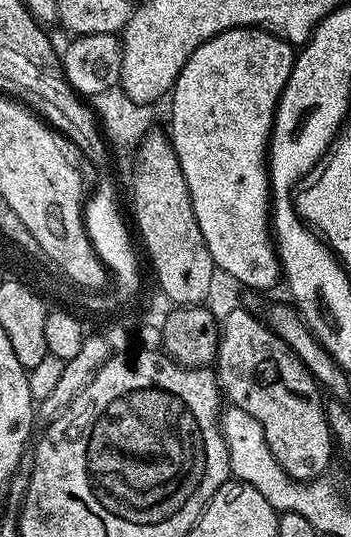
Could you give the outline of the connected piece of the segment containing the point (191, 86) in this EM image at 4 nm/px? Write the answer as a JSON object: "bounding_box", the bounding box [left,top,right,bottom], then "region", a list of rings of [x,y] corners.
{"bounding_box":[169,28,297,290],"region":[[[234,28],[228,32],[217,34],[213,38],[209,38],[209,42],[205,42],[201,46],[197,46],[197,50],[193,50],[193,54],[189,58],[189,62],[185,62],[185,66],[179,71],[179,77],[175,80],[175,87],[169,93],[169,101],[171,100],[171,128],[169,127],[169,135],[171,138],[171,145],[175,148],[175,153],[179,159],[181,170],[185,174],[185,182],[189,186],[189,194],[193,202],[193,214],[197,214],[197,226],[201,226],[201,234],[205,238],[205,246],[209,246],[209,254],[213,258],[216,269],[220,273],[237,278],[244,289],[251,290],[251,288],[271,288],[275,283],[280,283],[281,269],[279,267],[279,256],[275,252],[275,241],[271,230],[271,180],[267,177],[267,150],[271,142],[271,130],[275,127],[275,111],[277,110],[277,102],[281,98],[281,90],[285,90],[285,82],[289,82],[289,74],[295,65],[295,58],[297,52],[292,45],[287,41],[282,40],[279,36],[274,36],[271,32],[266,32],[264,28]]]}

